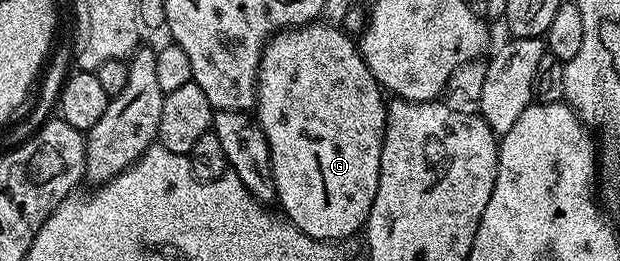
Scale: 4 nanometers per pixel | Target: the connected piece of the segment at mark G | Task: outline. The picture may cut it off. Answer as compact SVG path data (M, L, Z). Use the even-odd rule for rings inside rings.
M314 21L306 23L303 27L279 31L266 43L265 52L261 54L261 65L257 69L255 118L266 135L267 145L270 146L276 200L278 202L281 201L282 207L280 210L283 212L284 218L288 219L290 223L295 224L303 233L307 233L307 237L326 241L341 241L337 239L349 239L356 231L358 234L364 228L365 222L367 222L371 213L371 205L375 201L377 190L379 189L381 150L383 149L383 137L385 136L386 106L387 99L383 94L383 88L365 63L365 58L361 56L360 46L355 42L354 36L346 34L340 26L324 21Z

